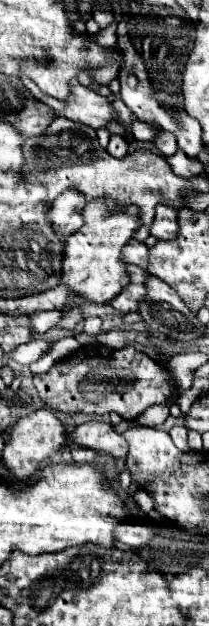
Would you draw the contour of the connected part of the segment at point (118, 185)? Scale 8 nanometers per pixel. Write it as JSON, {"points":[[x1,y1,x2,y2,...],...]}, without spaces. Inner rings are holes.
{"points":[[54,119,46,133,38,137,28,137,24,141,24,165,22,165,22,179,26,181,42,181,48,189,46,205,62,193,62,189,74,187,78,189,88,201,104,199,108,211,124,211,130,205,138,207,138,217,142,217,144,225,154,221,154,207,158,203,166,203,170,207,180,207,178,191,182,187,192,189,190,181,172,173,170,165,166,163,164,155,160,153,128,153,122,159,114,159,106,149,102,149,96,141,96,131,92,127,84,127,74,121]]}

